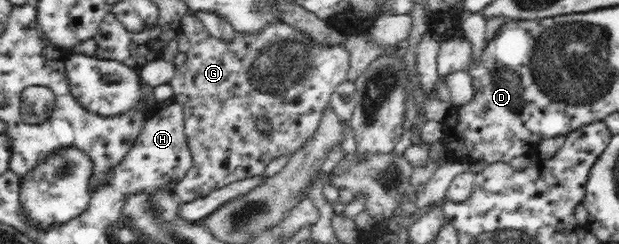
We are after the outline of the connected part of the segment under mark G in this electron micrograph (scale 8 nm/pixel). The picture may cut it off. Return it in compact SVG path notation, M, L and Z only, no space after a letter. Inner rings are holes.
M272 21L258 33L238 32L229 40L206 37L189 47L186 55L186 61L177 67L170 83L174 99L185 111L185 134L192 157L190 171L174 187L174 194L182 204L203 198L235 181L259 176L271 161L291 155L304 146L316 133L334 89L347 81L350 67L350 52L343 43L338 46L318 44L312 37L281 21ZM259 120L268 120L268 133L258 129Z

